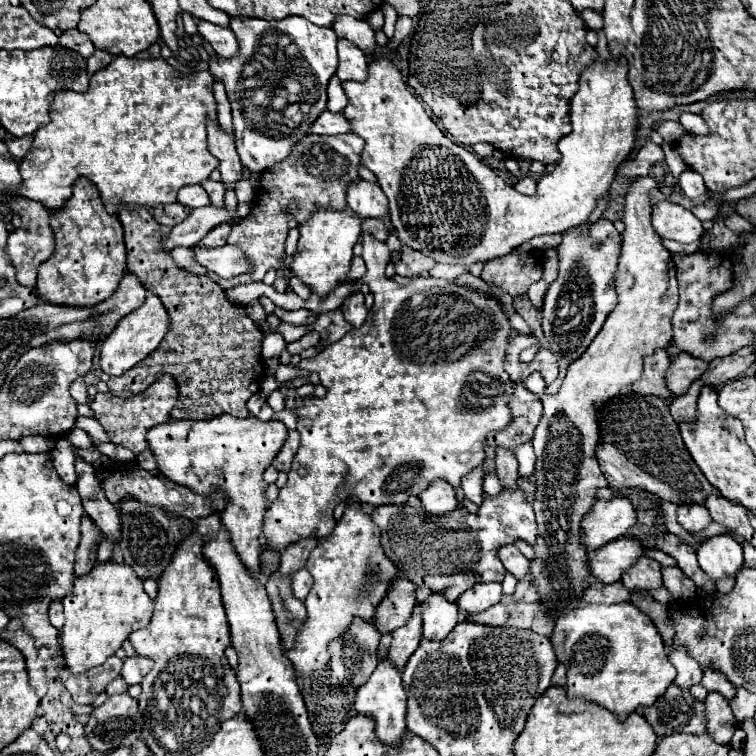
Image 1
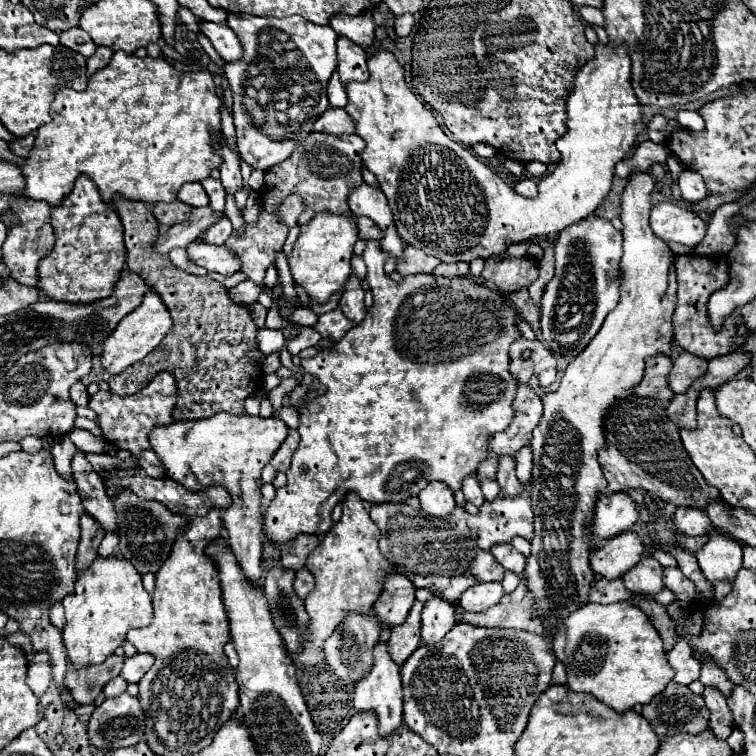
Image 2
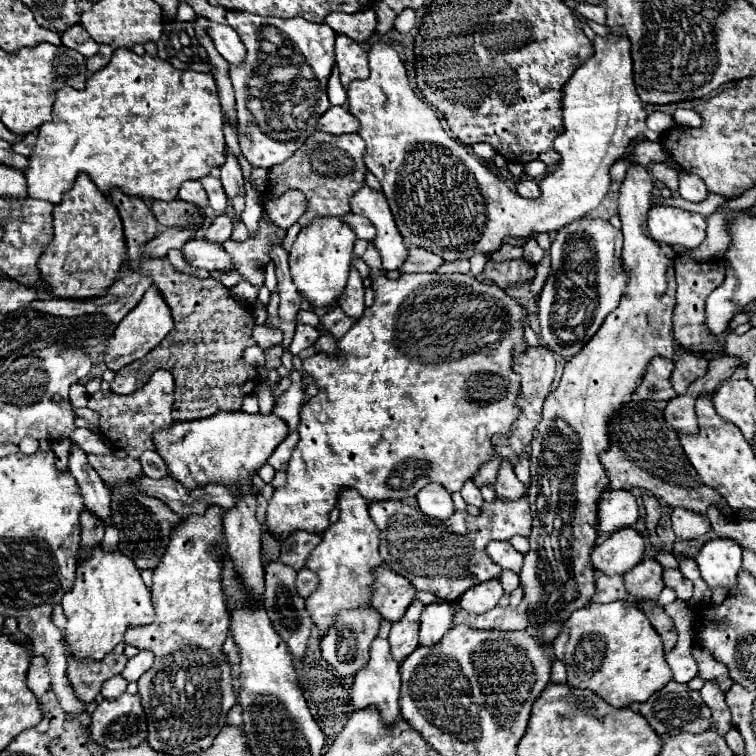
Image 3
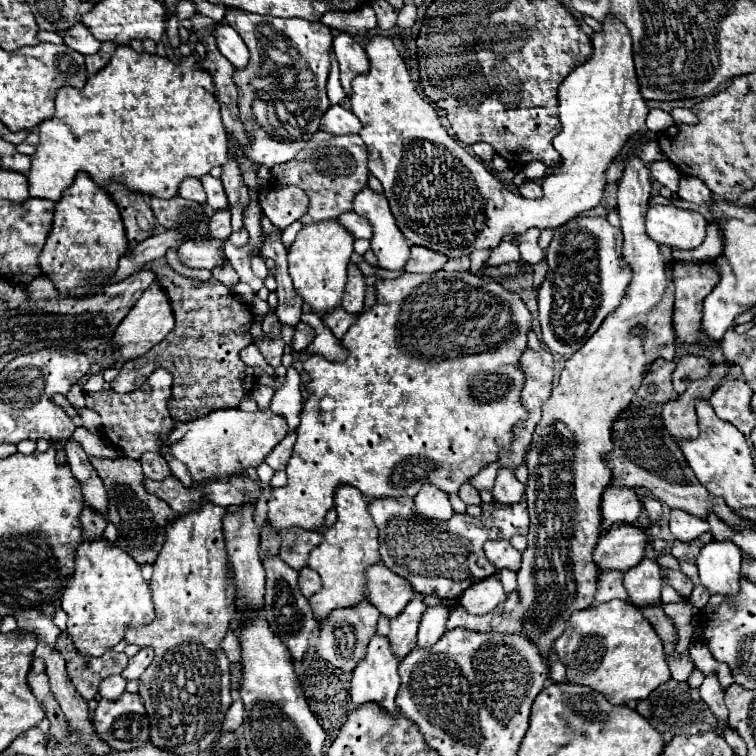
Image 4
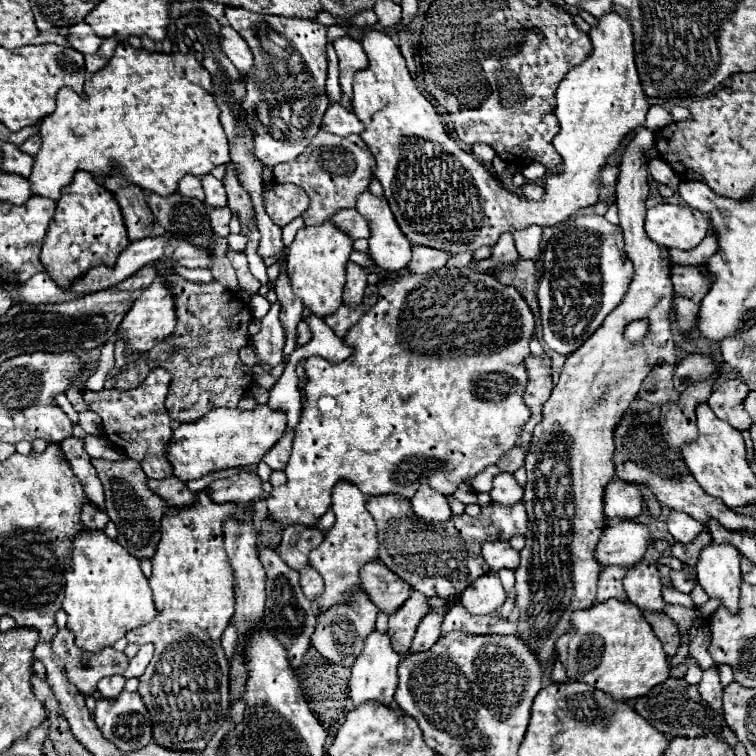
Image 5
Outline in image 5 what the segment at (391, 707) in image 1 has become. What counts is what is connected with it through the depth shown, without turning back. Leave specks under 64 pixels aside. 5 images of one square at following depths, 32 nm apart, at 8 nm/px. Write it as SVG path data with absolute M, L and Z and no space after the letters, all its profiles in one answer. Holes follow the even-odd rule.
M370 632L364 640L364 648L360 652L360 656L356 656L354 664L352 664L352 674L350 674L350 698L354 700L354 704L362 704L368 700L376 700L382 702L386 706L394 704L394 690L396 690L396 668L398 668L400 656L396 656L396 650L390 644L390 636L386 632Z

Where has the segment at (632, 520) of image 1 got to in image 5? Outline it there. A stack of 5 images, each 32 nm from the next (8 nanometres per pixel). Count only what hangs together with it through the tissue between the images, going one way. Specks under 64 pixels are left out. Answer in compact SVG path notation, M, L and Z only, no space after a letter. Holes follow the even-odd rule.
M612 480L606 486L604 496L604 514L608 520L612 518L636 518L642 512L642 484L628 484L622 480Z

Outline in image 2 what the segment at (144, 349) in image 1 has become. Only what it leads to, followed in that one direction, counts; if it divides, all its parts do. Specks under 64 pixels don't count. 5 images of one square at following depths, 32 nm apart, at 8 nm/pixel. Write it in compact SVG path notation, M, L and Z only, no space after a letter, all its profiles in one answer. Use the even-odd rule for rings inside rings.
M150 288L142 300L142 304L132 310L128 316L124 316L120 320L120 324L116 326L116 330L112 332L112 336L106 340L104 344L104 352L102 352L102 364L110 374L118 374L124 368L128 368L130 364L142 360L148 352L152 352L162 338L166 336L166 332L172 328L172 318L168 308L164 306L164 302L160 300L160 296L156 296L156 292Z

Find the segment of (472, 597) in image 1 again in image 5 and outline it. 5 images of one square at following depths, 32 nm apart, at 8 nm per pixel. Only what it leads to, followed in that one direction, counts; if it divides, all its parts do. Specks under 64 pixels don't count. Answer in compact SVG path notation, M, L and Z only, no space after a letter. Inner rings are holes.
M486 572L484 576L476 578L470 586L464 588L460 594L460 602L464 608L472 614L492 614L498 612L498 608L508 598L506 590L500 584L500 578L496 572Z

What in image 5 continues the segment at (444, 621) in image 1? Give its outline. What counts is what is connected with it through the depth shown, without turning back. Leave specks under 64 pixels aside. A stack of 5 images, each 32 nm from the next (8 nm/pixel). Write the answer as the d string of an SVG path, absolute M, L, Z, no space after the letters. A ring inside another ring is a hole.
M430 610L422 618L406 656L412 652L426 652L434 646L434 642L440 638L440 620L442 620L442 612L438 612L438 610Z

